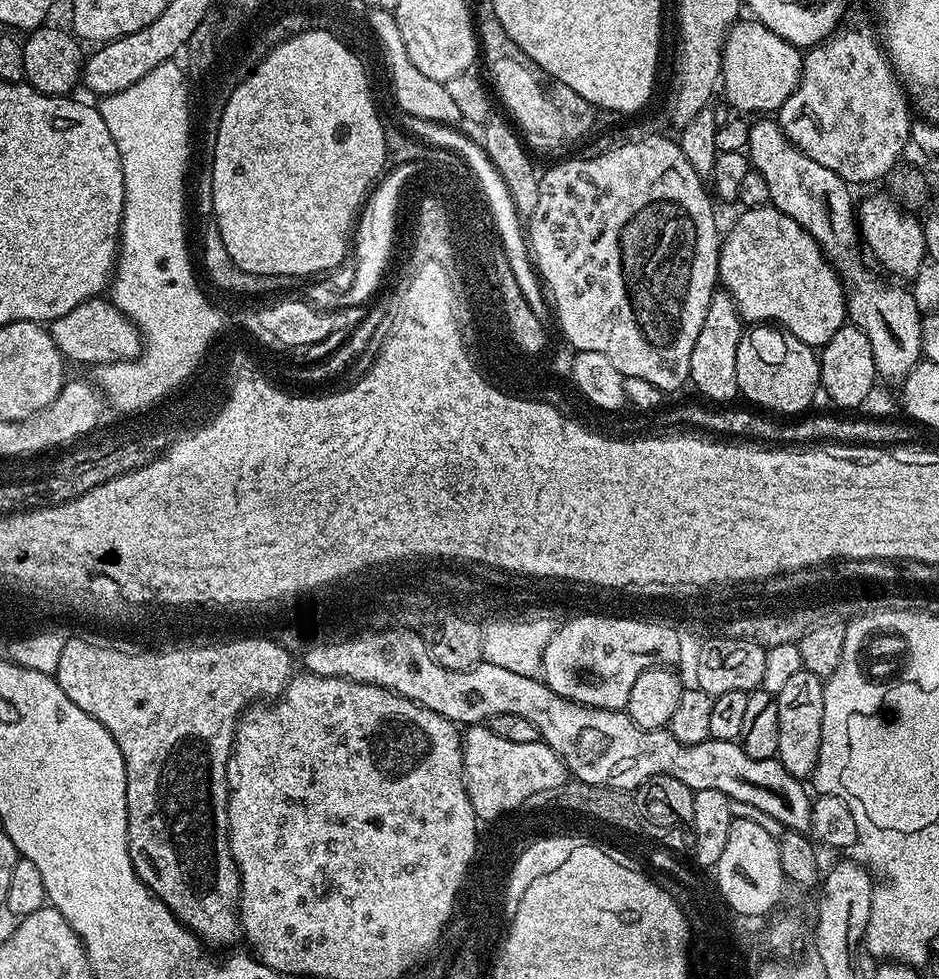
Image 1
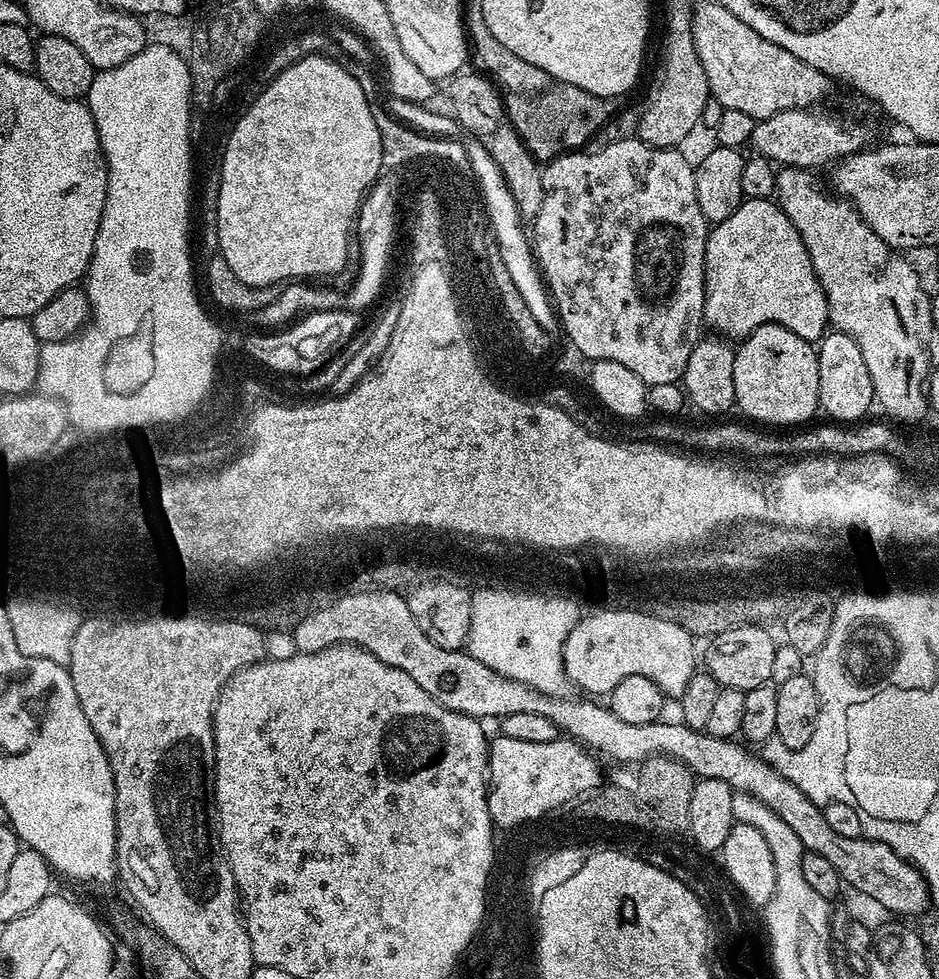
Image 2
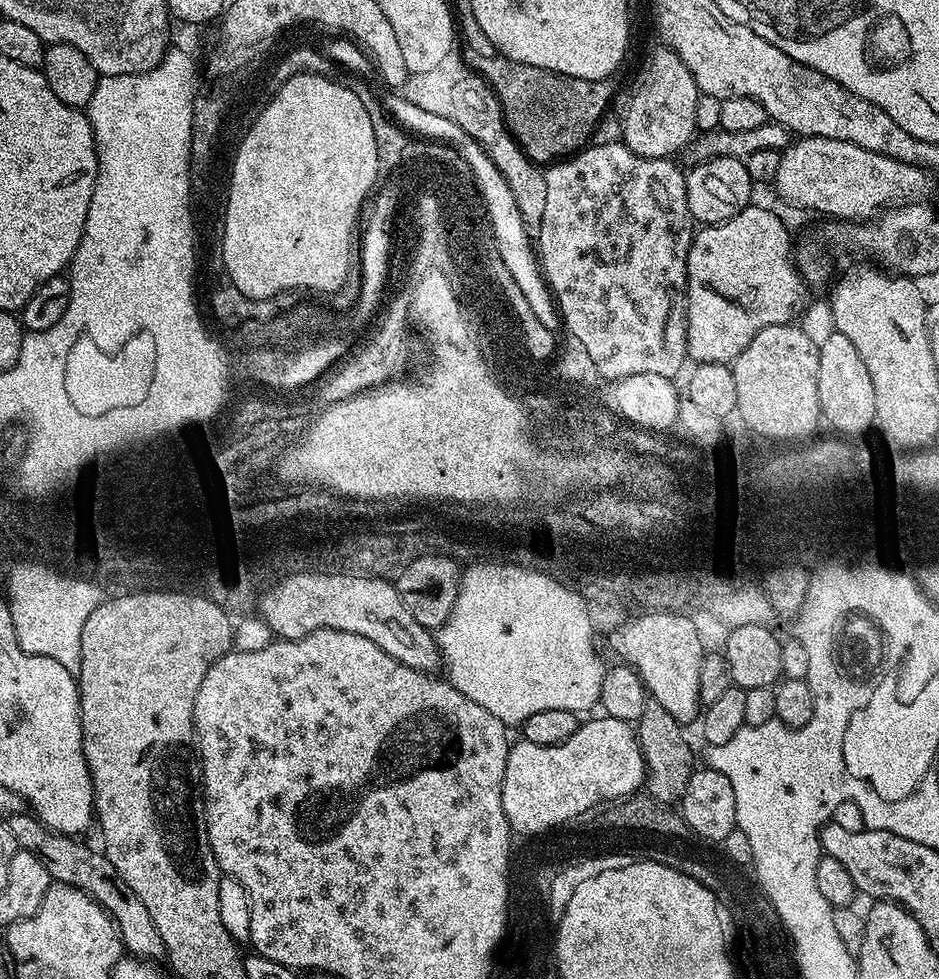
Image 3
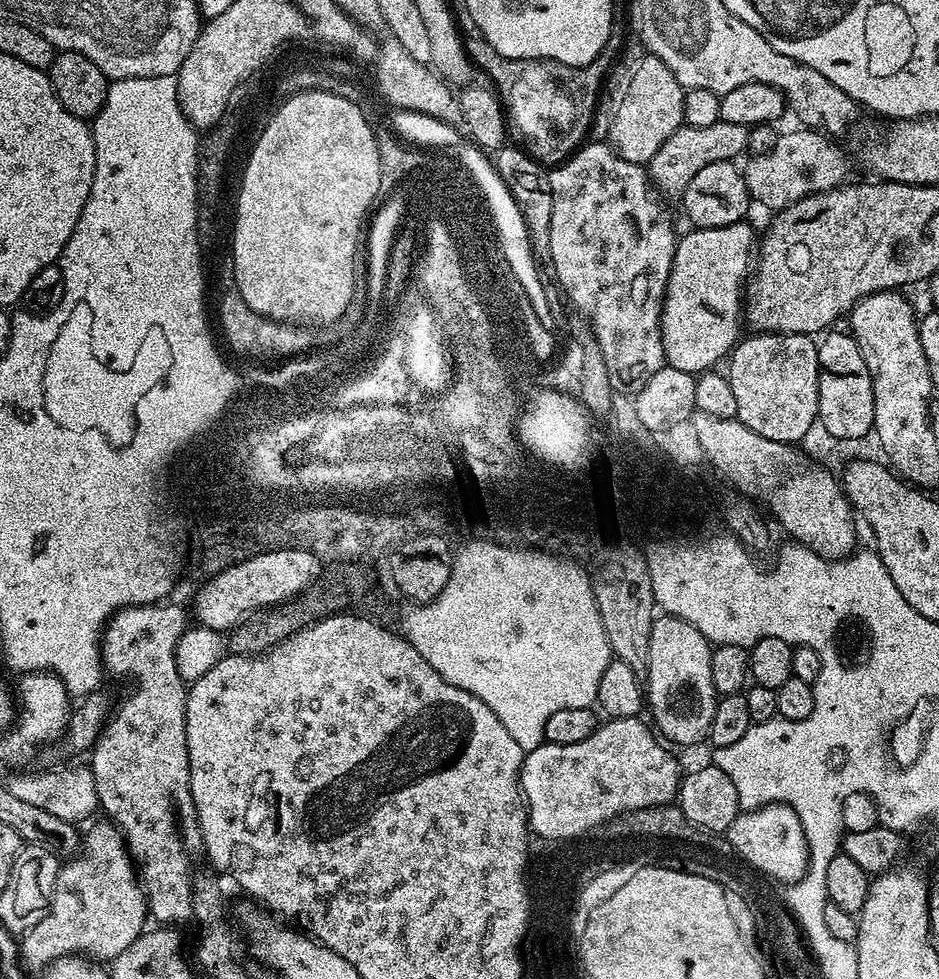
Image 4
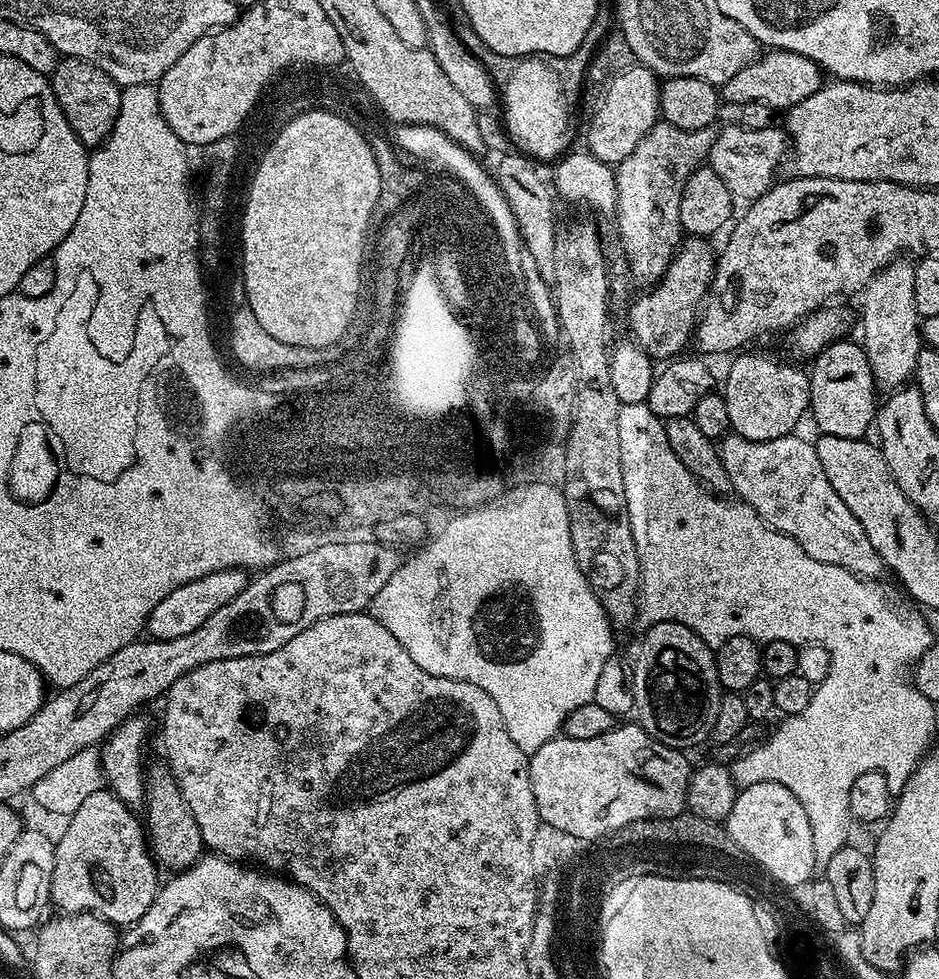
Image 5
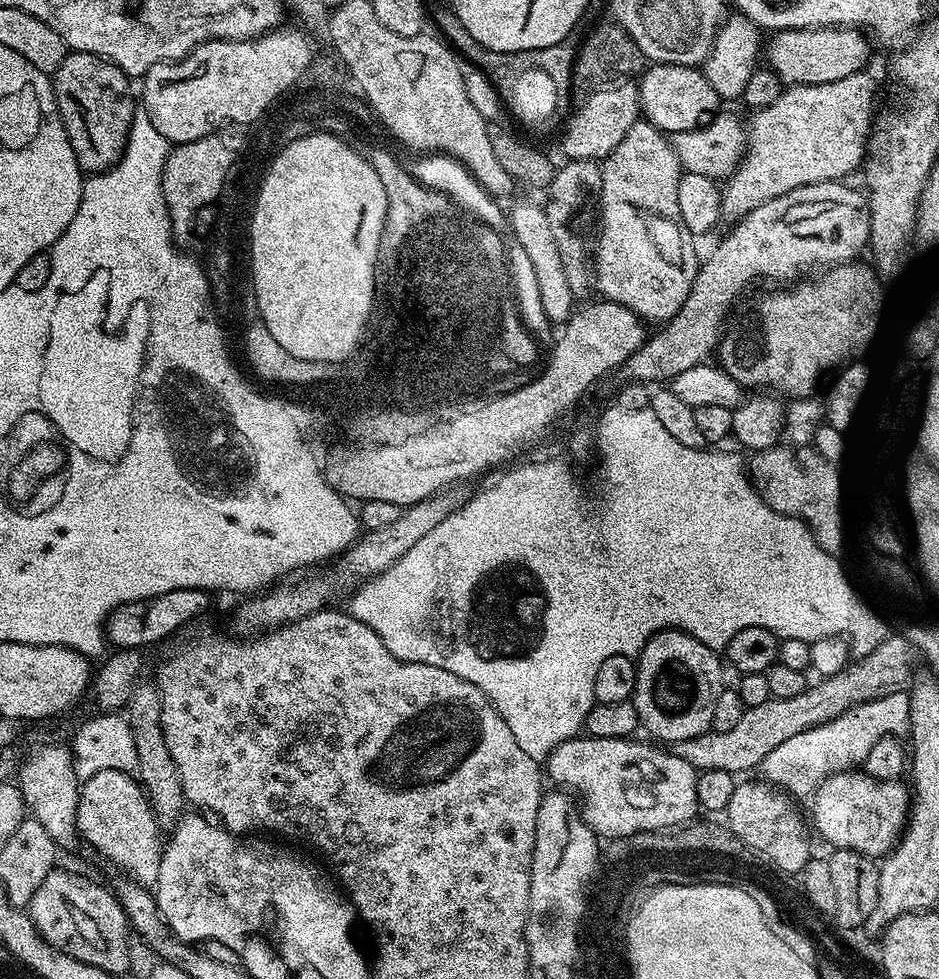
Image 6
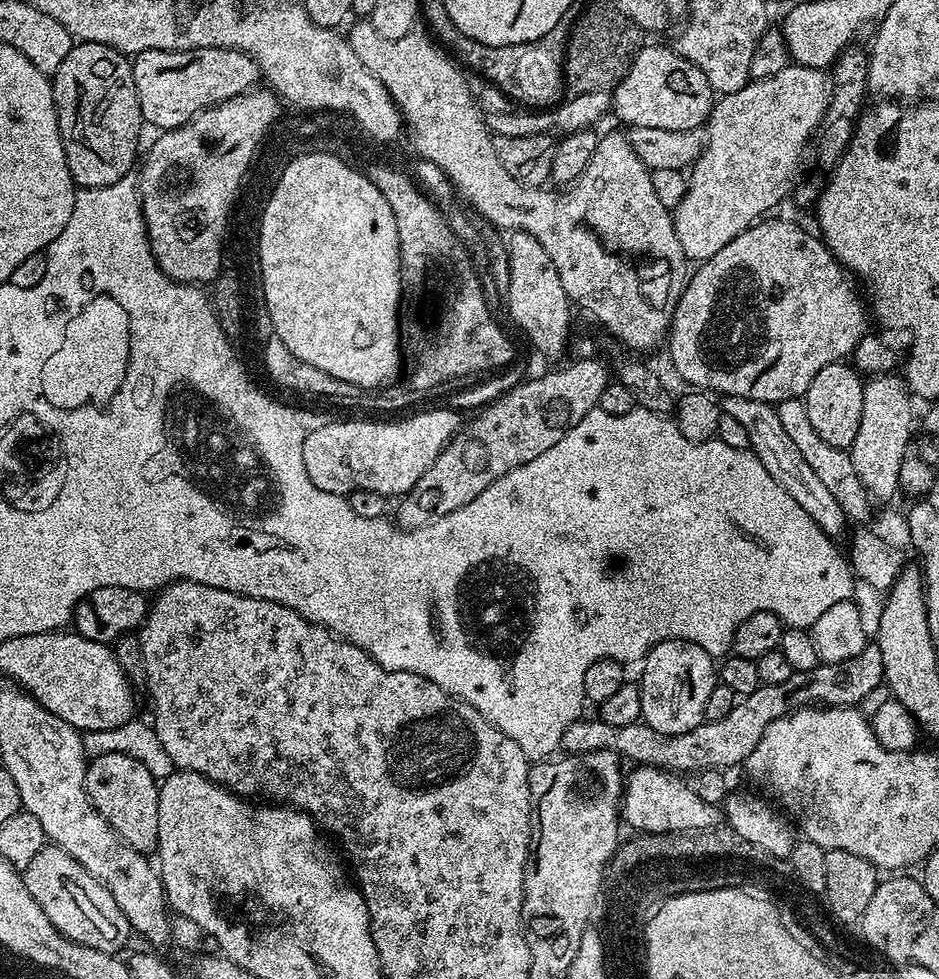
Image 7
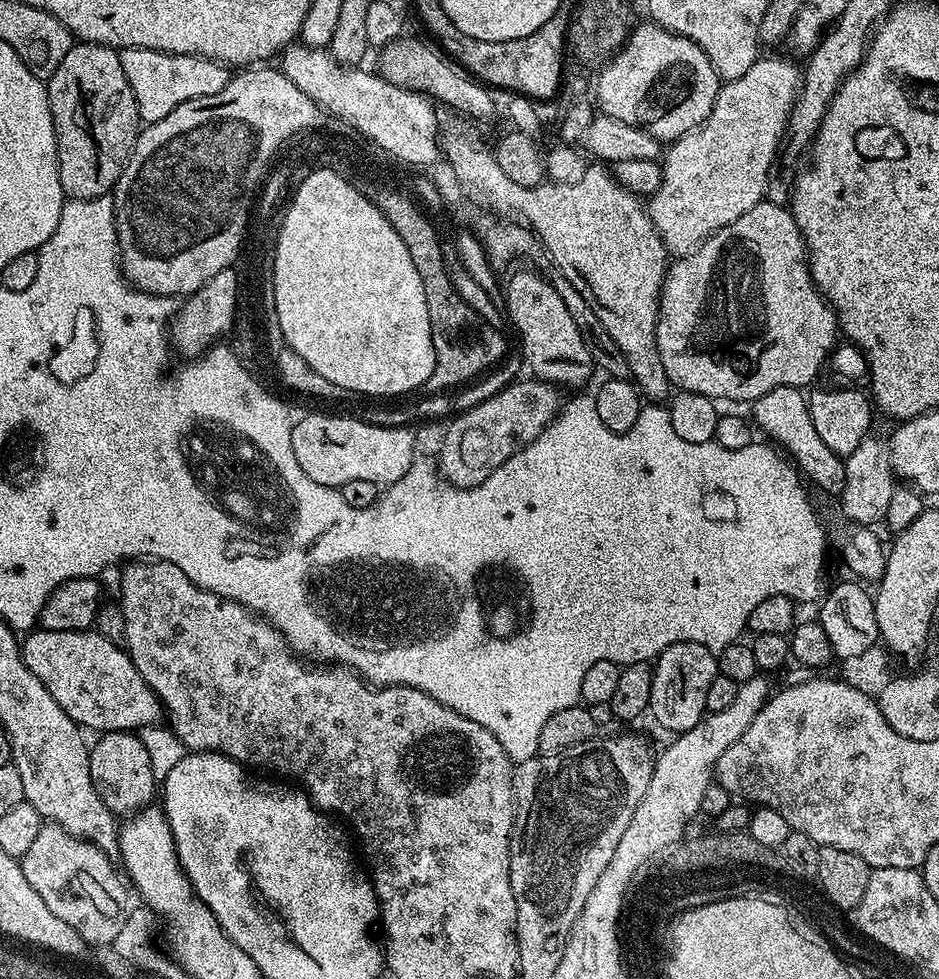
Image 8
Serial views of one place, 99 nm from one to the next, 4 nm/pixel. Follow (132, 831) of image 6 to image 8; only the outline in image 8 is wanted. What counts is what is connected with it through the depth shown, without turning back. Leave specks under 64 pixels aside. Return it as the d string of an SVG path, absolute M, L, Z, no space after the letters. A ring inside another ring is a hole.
M106 732L99 737L97 744L91 745L88 761L90 778L102 798L102 802L117 817L128 818L149 807L152 795L157 795L158 778L150 766L150 754L142 746L139 735L132 732Z

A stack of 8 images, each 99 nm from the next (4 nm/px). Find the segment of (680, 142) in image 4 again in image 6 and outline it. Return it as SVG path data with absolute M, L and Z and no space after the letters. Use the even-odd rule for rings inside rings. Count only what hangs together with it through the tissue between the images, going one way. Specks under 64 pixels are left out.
M640 118L634 126L630 126L630 130L626 130L626 136L622 138L606 159L603 161L600 169L600 190L598 193L598 204L600 200L600 237L596 240L596 264L594 263L594 288L600 291L599 295L605 300L613 300L616 304L629 308L635 316L640 317L645 322L651 320L660 320L659 322L667 322L675 316L676 312L686 302L688 291L692 288L692 284L696 281L697 265L688 264L688 256L684 253L684 236L685 229L682 227L680 218L680 207L676 198L676 190L678 182L682 175L682 169L678 158L672 149L671 139L659 128L649 124L647 120Z

